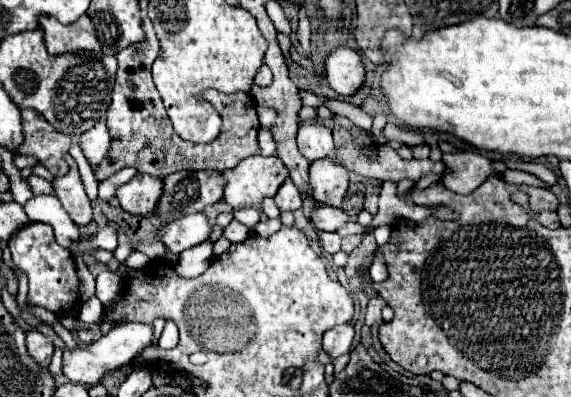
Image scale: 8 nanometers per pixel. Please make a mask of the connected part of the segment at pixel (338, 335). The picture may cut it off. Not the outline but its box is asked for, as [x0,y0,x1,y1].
[323,325,353,359]

